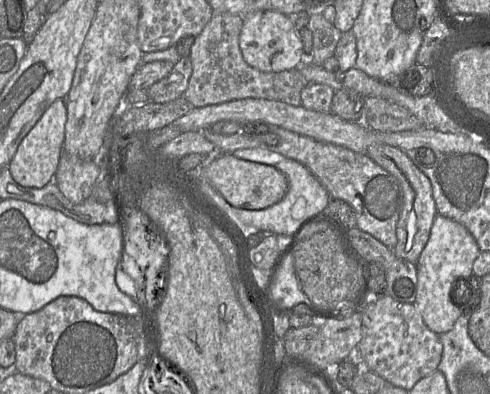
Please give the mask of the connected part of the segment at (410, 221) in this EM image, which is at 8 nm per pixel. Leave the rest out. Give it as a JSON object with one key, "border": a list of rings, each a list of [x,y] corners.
{"border":[[[376,144],[366,154],[376,164],[396,177],[402,188],[402,211],[396,227],[397,244],[394,253],[404,260],[417,263],[426,246],[434,219],[438,214],[429,178],[399,148],[387,144]]]}

